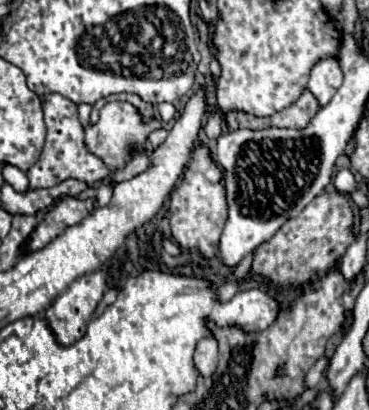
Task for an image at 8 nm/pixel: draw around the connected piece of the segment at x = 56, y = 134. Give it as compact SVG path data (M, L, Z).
M44 94L40 100L42 100L48 134L46 134L46 144L40 160L26 172L30 180L30 190L50 188L68 178L78 178L84 180L86 184L92 184L96 180L102 180L104 176L110 176L112 172L104 166L104 162L94 154L90 154L84 146L84 134L78 119L77 105L68 98L62 98L60 94Z

